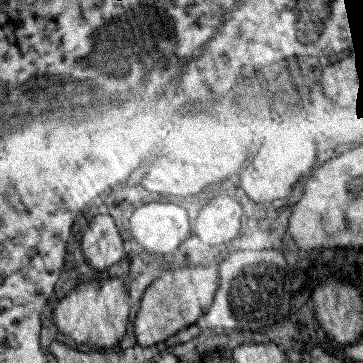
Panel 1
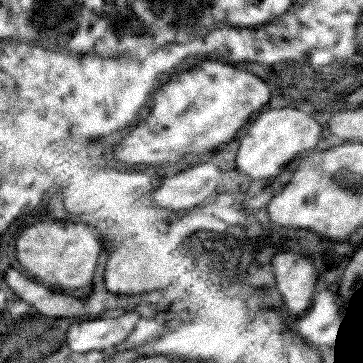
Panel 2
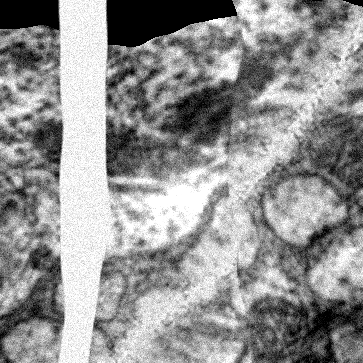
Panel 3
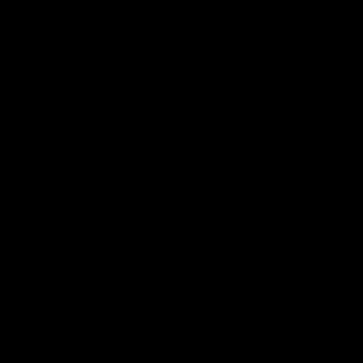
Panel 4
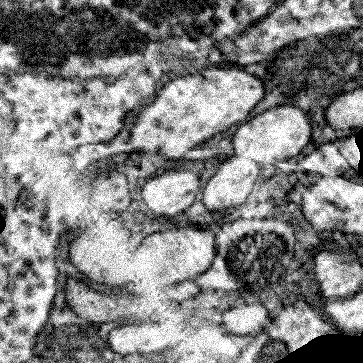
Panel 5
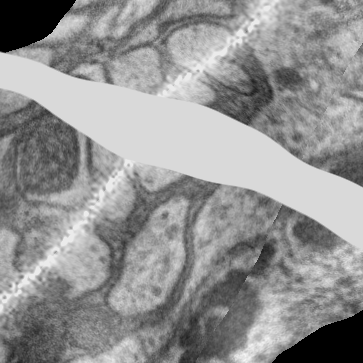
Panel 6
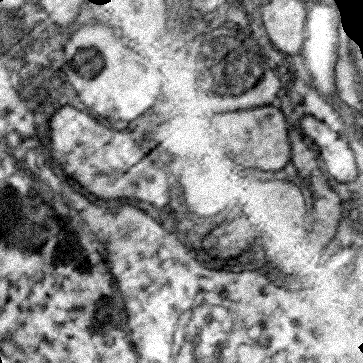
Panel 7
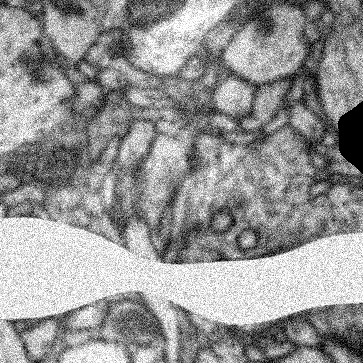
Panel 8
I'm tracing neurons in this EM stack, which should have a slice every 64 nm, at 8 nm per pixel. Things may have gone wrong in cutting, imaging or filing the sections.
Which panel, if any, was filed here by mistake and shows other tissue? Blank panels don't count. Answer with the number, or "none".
8

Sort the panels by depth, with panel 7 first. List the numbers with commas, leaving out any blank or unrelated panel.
7, 6, 2, 3, 1, 5

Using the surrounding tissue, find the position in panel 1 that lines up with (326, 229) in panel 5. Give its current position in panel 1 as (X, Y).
(314, 252)

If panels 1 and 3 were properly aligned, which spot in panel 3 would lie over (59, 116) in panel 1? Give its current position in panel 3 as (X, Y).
(149, 172)

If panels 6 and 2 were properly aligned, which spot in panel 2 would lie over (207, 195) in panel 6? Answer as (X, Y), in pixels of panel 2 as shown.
(103, 135)

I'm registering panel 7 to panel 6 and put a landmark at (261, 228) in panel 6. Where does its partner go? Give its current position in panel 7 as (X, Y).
(128, 280)

